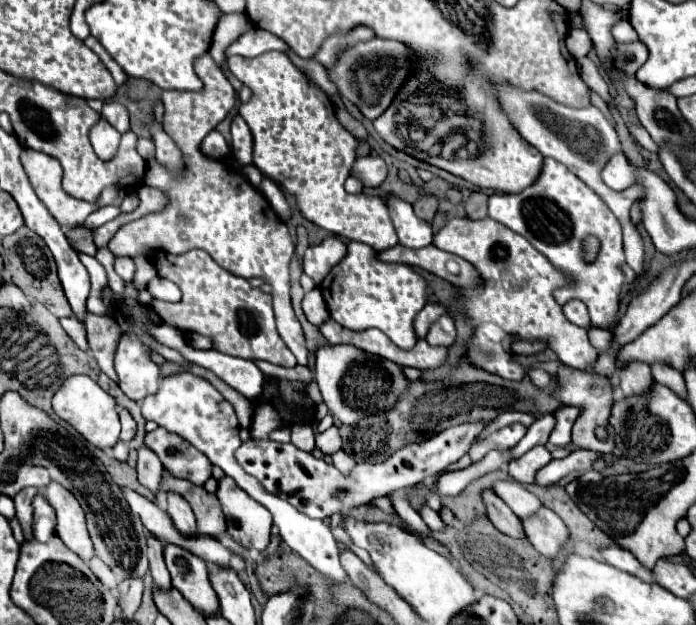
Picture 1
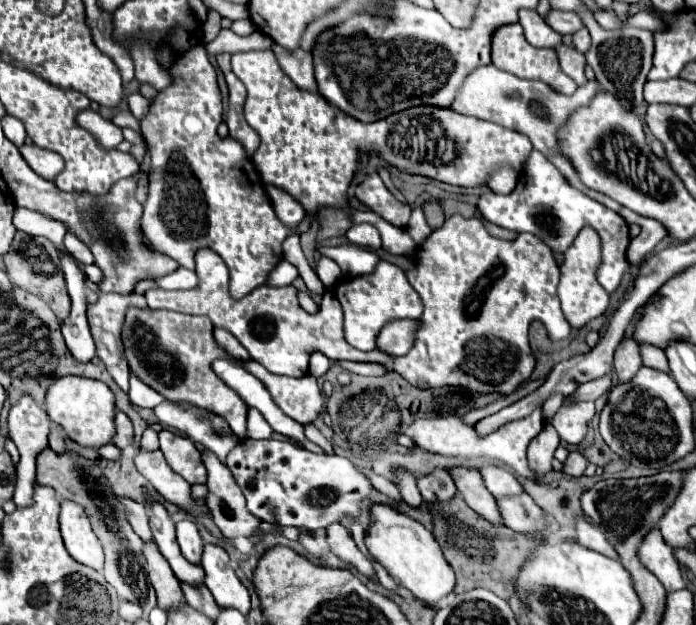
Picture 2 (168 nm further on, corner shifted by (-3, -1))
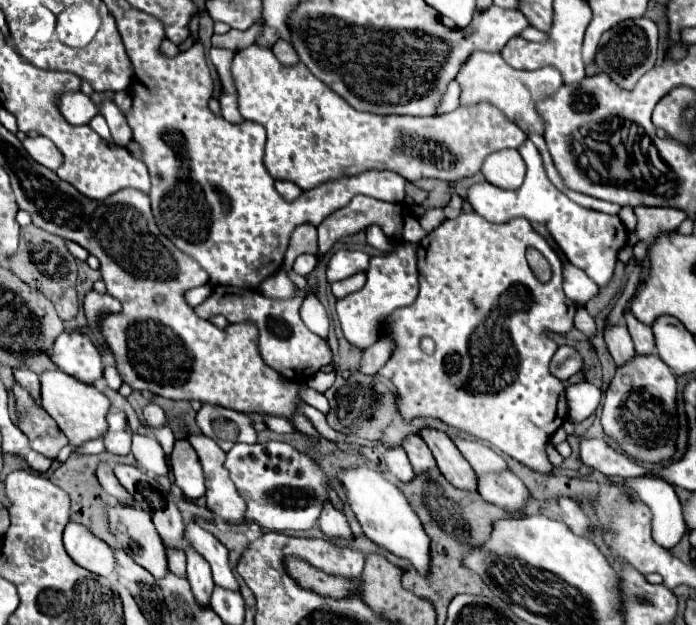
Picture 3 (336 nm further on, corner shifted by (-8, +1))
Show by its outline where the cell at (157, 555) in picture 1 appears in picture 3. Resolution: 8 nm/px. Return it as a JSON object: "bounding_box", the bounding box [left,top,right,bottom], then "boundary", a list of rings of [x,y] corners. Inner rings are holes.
{"bounding_box":[96,462,134,504],"boundary":[[[100,462],[98,468],[96,468],[96,478],[98,478],[100,486],[102,486],[110,496],[114,496],[116,500],[120,500],[120,504],[134,504],[134,498],[132,498],[128,492],[124,492],[124,488],[120,488],[120,482],[116,480],[116,476],[114,476],[110,464]]]}

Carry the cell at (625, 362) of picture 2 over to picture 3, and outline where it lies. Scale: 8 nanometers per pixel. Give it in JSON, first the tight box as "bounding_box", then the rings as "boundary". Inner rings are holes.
{"bounding_box":[604,322,636,366],"boundary":[[[606,322],[604,324],[604,332],[610,332],[606,336],[606,346],[608,346],[608,352],[612,354],[614,362],[618,366],[626,364],[636,354],[628,330],[622,324],[610,324],[610,322]]]}

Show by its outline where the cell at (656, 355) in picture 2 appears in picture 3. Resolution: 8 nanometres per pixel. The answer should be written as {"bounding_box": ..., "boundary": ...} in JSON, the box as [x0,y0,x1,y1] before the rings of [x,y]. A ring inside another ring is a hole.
{"bounding_box":[624,312,656,354],"boundary":[[[624,312],[624,320],[626,320],[626,328],[632,336],[632,342],[634,342],[634,350],[636,354],[654,354],[656,352],[656,344],[654,344],[654,338],[652,338],[652,328],[642,324],[640,320],[634,318],[632,312]]]}

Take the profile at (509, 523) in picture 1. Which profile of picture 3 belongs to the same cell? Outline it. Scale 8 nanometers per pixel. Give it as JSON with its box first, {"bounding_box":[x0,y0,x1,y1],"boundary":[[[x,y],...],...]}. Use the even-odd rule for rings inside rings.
{"bounding_box":[420,428,476,490],"boundary":[[[422,428],[420,438],[430,448],[440,472],[460,490],[476,490],[476,472],[470,464],[462,458],[462,454],[454,448],[448,434],[434,430],[434,428]]]}

